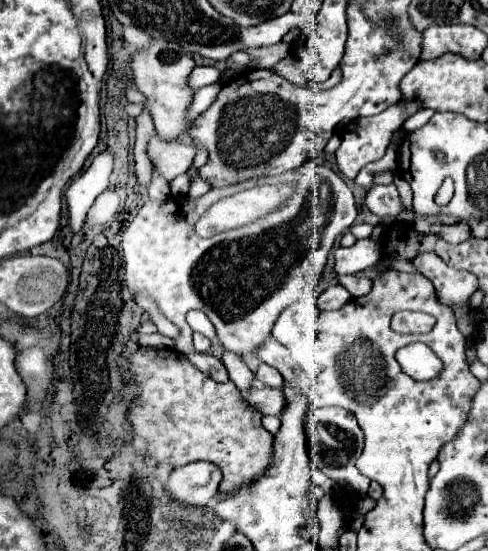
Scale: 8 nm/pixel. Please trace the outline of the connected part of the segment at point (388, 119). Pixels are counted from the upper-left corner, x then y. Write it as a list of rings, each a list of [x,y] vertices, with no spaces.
[[[394,104],[392,108],[386,108],[384,112],[376,114],[376,116],[370,116],[370,118],[364,118],[364,120],[352,120],[350,124],[346,124],[342,128],[342,144],[340,148],[336,150],[336,162],[338,162],[338,168],[340,172],[354,180],[356,174],[370,162],[374,160],[380,160],[392,140],[392,134],[396,130],[400,130],[400,126],[404,124],[404,120],[408,116],[412,116],[414,112],[418,112],[420,108],[416,108],[416,104]]]

